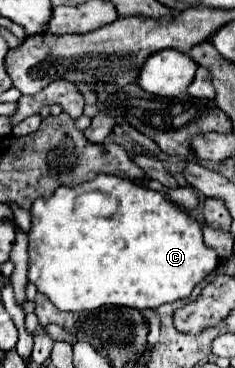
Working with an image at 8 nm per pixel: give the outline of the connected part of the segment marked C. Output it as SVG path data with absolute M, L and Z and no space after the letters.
M97 175L93 181L87 181L79 187L59 187L53 197L49 199L37 199L31 207L33 213L33 229L29 233L29 281L37 285L39 293L45 293L53 305L61 311L91 311L105 305L119 305L119 307L135 307L137 311L143 309L157 309L163 303L173 303L177 299L185 299L191 295L197 283L201 283L215 267L217 267L217 253L215 249L207 247L203 241L201 225L185 211L181 211L173 201L169 201L165 195L133 183L129 179L121 179L115 175Z

